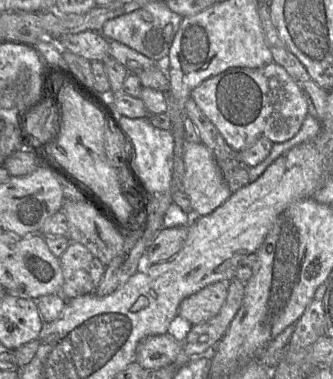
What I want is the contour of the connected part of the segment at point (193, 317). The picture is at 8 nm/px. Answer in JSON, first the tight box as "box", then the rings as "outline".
{"box":[178,282,229,325],"outline":[[[215,282],[182,300],[178,316],[192,325],[214,318],[220,312],[228,295],[229,282]]]}

